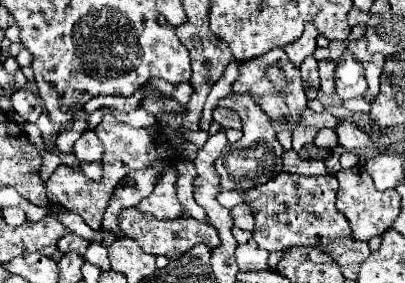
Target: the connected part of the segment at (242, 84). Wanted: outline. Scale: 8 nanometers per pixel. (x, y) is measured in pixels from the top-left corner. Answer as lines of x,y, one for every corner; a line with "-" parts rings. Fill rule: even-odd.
274,48
274,50
270,50
270,52
266,52
264,56
260,56
260,58
256,58
256,60
250,60
248,64
240,64
240,74
238,74
238,78
236,78
236,82
232,84
232,90
236,92
236,94
250,94
256,102
258,102
258,106
266,112
266,116
268,118
272,118
272,120
280,120
280,118
284,118
284,116
290,116
292,120
298,120
298,116
306,110
306,94
304,94
304,88
302,88
302,78
300,78
300,70
288,60
288,56
286,56
286,52
284,52
284,48
-
268,66
276,66
282,74
284,74
284,78
286,78
286,86
284,88
274,88
272,84
270,84
270,80
268,80
268,76
266,76
266,68

